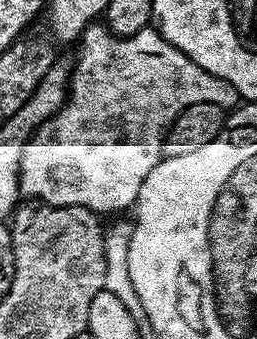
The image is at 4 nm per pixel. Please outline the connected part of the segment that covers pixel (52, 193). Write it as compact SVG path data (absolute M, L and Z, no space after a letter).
M95 22L87 25L86 29L83 30L77 48L78 61L73 61L72 64L70 90L65 104L62 105L61 110L56 115L48 118L33 132L21 154L18 187L22 190L34 188L33 199L44 204L51 204L52 206L84 206L88 210L99 214L122 212L129 204L130 207L137 205L140 186L144 186L144 178L148 178L150 171L158 165L159 160L163 159L162 140L166 136L166 131L172 126L174 119L184 110L188 110L188 106L196 106L196 102L212 102L216 106L230 110L240 100L238 92L227 80L216 78L212 74L208 74L208 70L196 66L196 62L192 62L192 58L188 58L180 50L176 50L176 46L169 44L153 27L140 30L131 36L116 37L110 33L105 23Z

